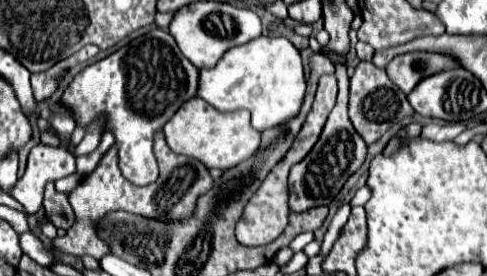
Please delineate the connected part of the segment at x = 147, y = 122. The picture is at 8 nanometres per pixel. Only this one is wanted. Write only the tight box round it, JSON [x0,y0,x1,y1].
[61,28,199,186]

